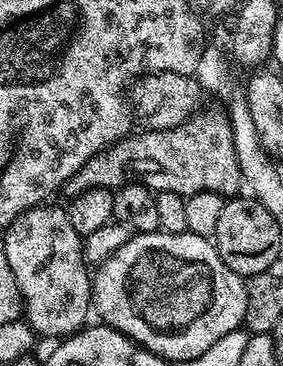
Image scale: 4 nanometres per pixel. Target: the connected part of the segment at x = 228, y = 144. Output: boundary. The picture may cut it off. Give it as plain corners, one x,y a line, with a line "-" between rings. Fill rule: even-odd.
220,107
220,109
203,109
201,108
193,113
191,117
186,118
178,127
173,129
139,131
140,133
134,134
133,137
131,135
121,137
120,140
102,150
101,153
96,153
90,159
86,159
86,163
82,163
82,167
78,167
78,171
74,171
72,178
64,183
63,196
66,195
65,198
71,199
79,193
85,193
87,189
115,190
125,184
126,181
126,174
122,168
124,159
132,159
132,157
136,159
136,155
144,157
144,159
148,159
148,157
156,159
156,161
162,163
160,165
162,169
168,169
172,173
172,175
154,175
154,177
150,177
148,173
142,174
139,180
153,191
174,191
175,193
181,193
183,197
189,197
198,191
214,191
218,196
225,199
237,196
240,193
241,179
229,112
224,107

